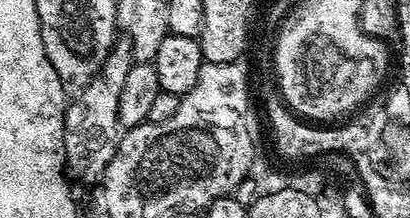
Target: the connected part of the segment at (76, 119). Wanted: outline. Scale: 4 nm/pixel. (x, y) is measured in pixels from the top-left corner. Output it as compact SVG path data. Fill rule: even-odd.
M123 37L117 38L100 72L79 88L80 96L73 103L71 100L65 106L64 158L73 180L81 179L84 183L96 185L104 178L106 165L110 165L116 147L120 144L122 128L118 117L118 96L122 94L122 84L133 62L130 41Z

